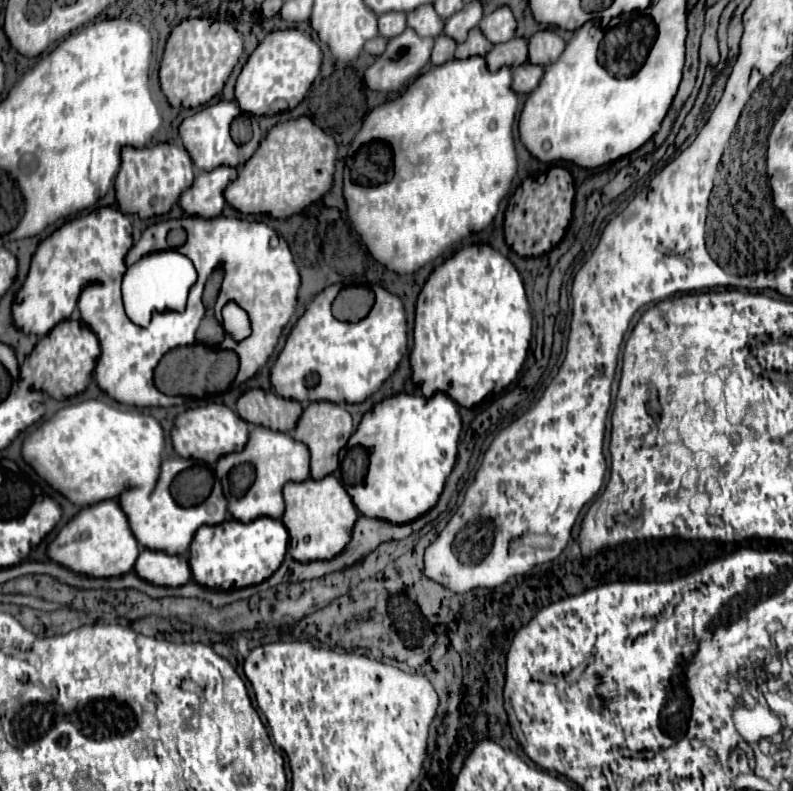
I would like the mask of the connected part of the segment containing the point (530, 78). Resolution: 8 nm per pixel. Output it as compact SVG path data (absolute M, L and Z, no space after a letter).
M524 63L524 65L516 67L512 71L512 89L520 95L534 91L538 81L542 79L542 73L544 73L544 69L540 65L532 65L532 63Z

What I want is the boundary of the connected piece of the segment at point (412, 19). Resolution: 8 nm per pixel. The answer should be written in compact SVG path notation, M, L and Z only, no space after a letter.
M422 5L408 13L408 27L412 27L420 37L438 37L444 29L444 19L432 5Z

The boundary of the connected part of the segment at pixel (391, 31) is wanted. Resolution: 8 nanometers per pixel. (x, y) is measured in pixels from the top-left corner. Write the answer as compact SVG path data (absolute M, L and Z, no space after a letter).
M392 11L392 13L384 13L384 15L378 17L378 31L386 39L396 37L404 29L406 29L406 15L404 13Z

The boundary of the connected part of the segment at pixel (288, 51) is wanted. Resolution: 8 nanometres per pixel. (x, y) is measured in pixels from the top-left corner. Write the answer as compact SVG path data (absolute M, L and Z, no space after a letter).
M282 29L266 35L254 49L236 81L236 101L242 111L250 115L276 115L280 111L292 111L310 89L312 81L320 73L322 51L310 35L298 29Z

